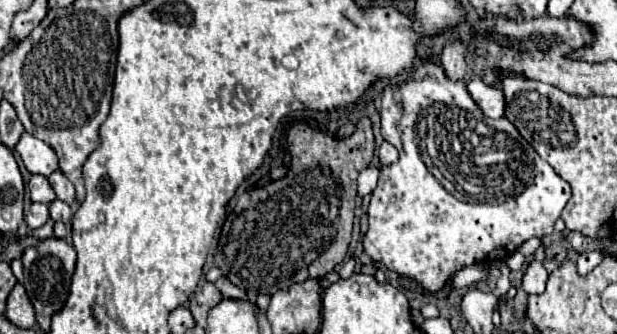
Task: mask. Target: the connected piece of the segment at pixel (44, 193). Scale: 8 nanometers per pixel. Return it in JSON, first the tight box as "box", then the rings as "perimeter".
{"box":[29,176,55,204],"perimeter":[[[31,176],[29,180],[29,194],[33,202],[43,202],[43,204],[51,204],[55,200],[55,192],[51,190],[49,182],[45,176]]]}

